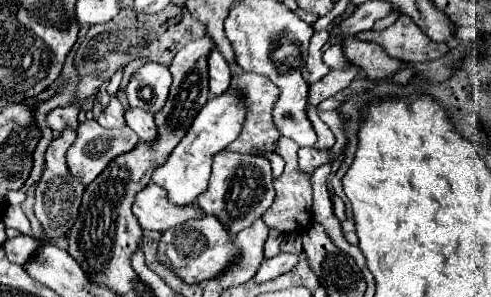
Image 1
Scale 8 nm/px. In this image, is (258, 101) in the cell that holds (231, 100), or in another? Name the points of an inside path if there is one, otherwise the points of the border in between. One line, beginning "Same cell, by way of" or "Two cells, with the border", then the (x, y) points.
Two cells, with the border (224, 151), (230, 143), (233, 143), (233, 140), (237, 139), (237, 136), (240, 136), (247, 115), (246, 94), (238, 89), (231, 88)

